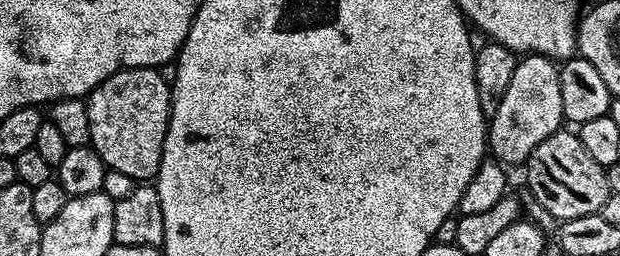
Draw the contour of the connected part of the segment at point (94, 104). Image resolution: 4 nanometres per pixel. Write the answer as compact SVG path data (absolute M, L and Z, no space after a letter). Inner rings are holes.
M122 68L89 93L89 144L99 154L99 158L103 158L106 169L127 174L127 178L134 182L149 182L156 177L163 158L163 142L167 138L170 99L171 86L157 68Z

